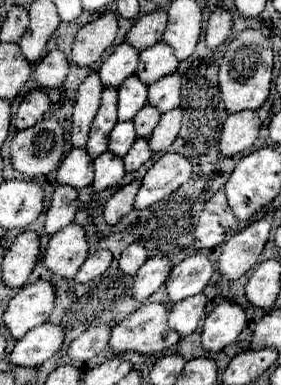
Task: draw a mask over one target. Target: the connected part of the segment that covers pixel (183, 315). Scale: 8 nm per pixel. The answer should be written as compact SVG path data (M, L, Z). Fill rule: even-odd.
M198 293L194 297L188 297L180 303L174 303L170 307L170 317L168 323L172 329L176 329L182 337L190 335L196 331L200 317L204 315L204 307L206 307L206 297L204 293Z

